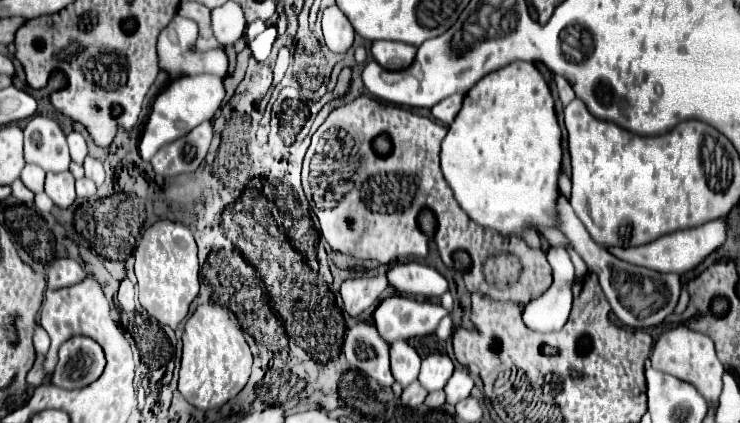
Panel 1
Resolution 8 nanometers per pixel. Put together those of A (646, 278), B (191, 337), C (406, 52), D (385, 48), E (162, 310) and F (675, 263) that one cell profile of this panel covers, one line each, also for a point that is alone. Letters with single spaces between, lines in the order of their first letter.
A
B
C D
E
F

